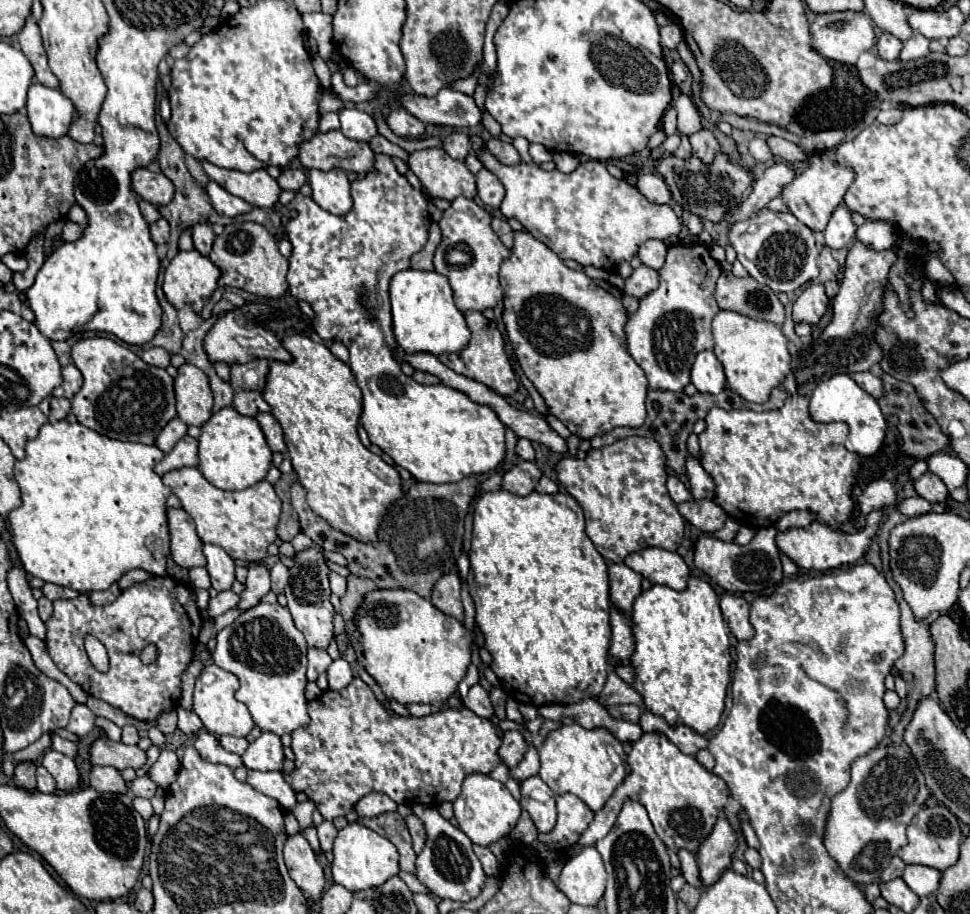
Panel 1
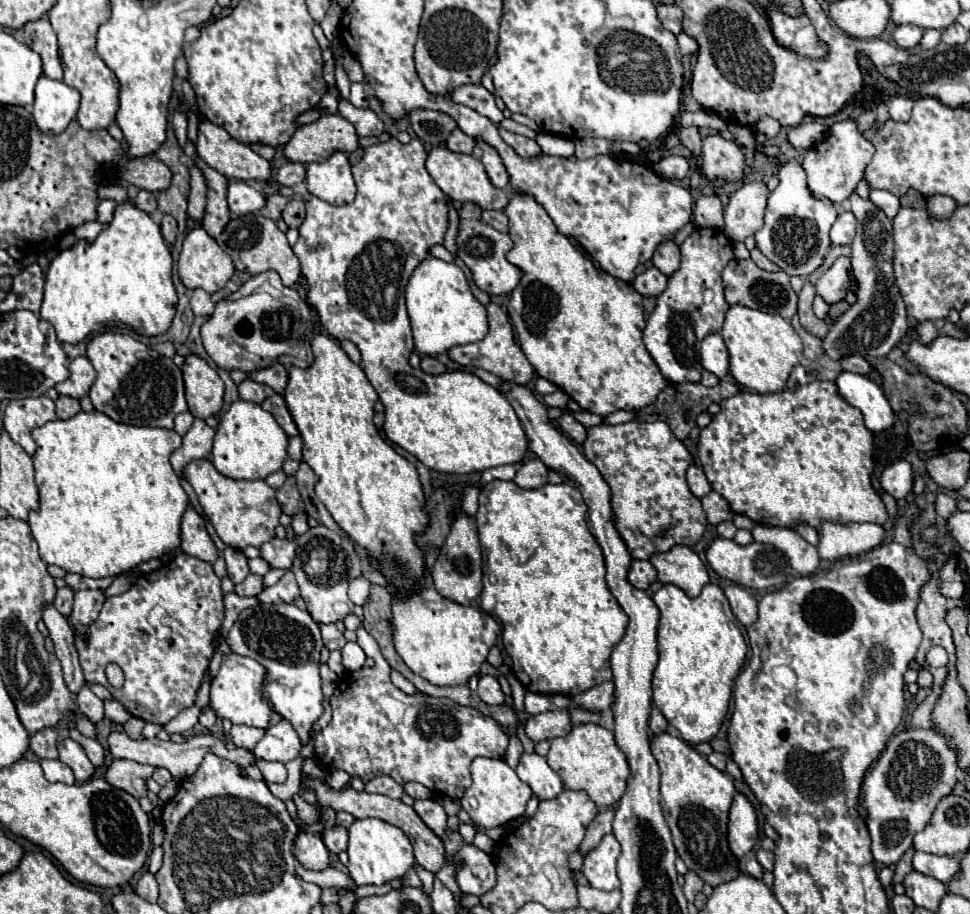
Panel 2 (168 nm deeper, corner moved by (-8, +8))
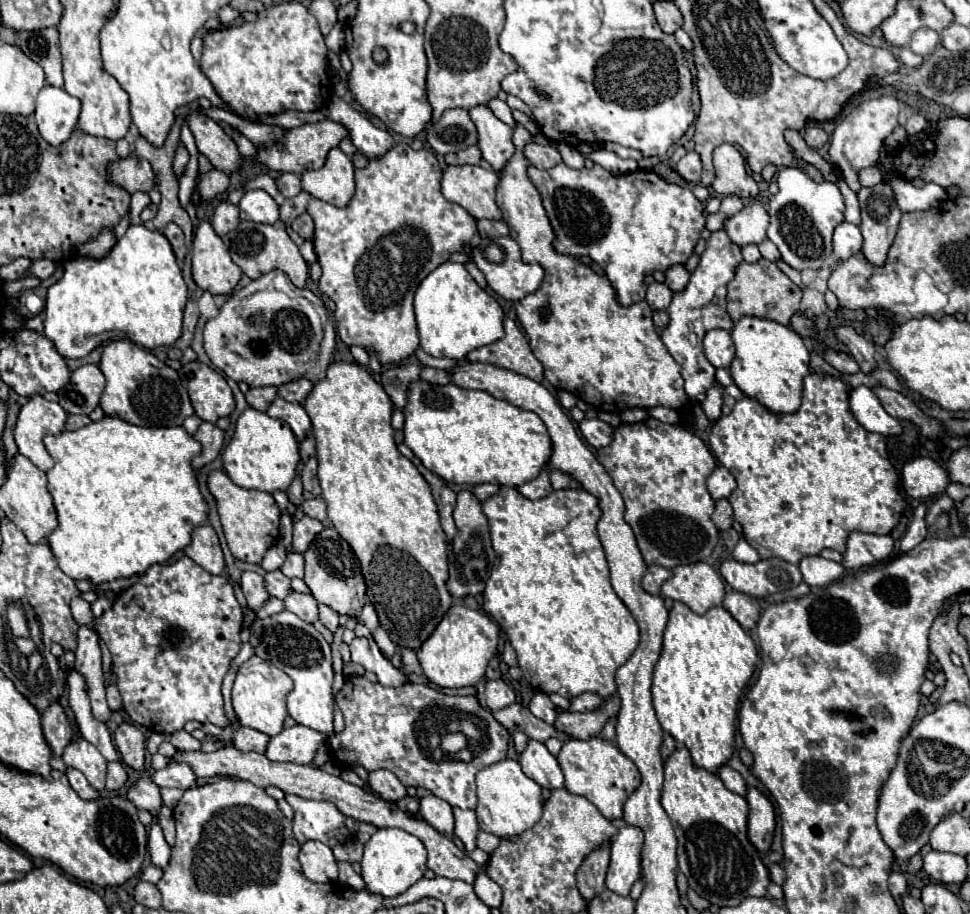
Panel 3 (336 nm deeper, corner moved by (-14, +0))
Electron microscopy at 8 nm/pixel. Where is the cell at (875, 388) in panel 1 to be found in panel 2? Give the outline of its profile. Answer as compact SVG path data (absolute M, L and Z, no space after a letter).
M847 355L839 363L841 363L843 371L851 371L851 373L859 373L859 375L867 375L871 371L869 363L861 355Z

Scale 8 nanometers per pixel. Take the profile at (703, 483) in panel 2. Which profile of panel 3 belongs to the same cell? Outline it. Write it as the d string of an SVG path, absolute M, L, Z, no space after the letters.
M717 467L717 469L709 475L709 479L707 479L707 489L709 489L709 493L711 493L711 497L713 497L715 501L729 497L731 491L735 489L735 485L737 485L737 483L735 483L733 475L731 475L725 467Z

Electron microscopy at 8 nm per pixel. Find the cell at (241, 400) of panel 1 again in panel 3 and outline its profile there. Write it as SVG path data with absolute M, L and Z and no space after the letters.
M251 387L247 393L245 393L245 399L249 403L249 407L257 409L257 411L265 411L273 399L277 397L277 389L275 387Z

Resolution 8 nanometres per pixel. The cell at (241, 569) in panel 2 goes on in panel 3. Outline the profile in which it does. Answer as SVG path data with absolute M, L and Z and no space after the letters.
M243 571L241 573L241 589L245 593L245 599L247 599L247 605L257 611L267 599L269 599L269 593L265 589L265 581L263 581L263 575L255 573L255 571Z

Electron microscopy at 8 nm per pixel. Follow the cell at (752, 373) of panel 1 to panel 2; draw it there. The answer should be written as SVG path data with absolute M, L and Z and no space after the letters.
M731 305L721 335L731 357L729 373L737 383L757 393L777 393L785 389L789 373L801 359L803 351L803 343L787 319L743 305Z

